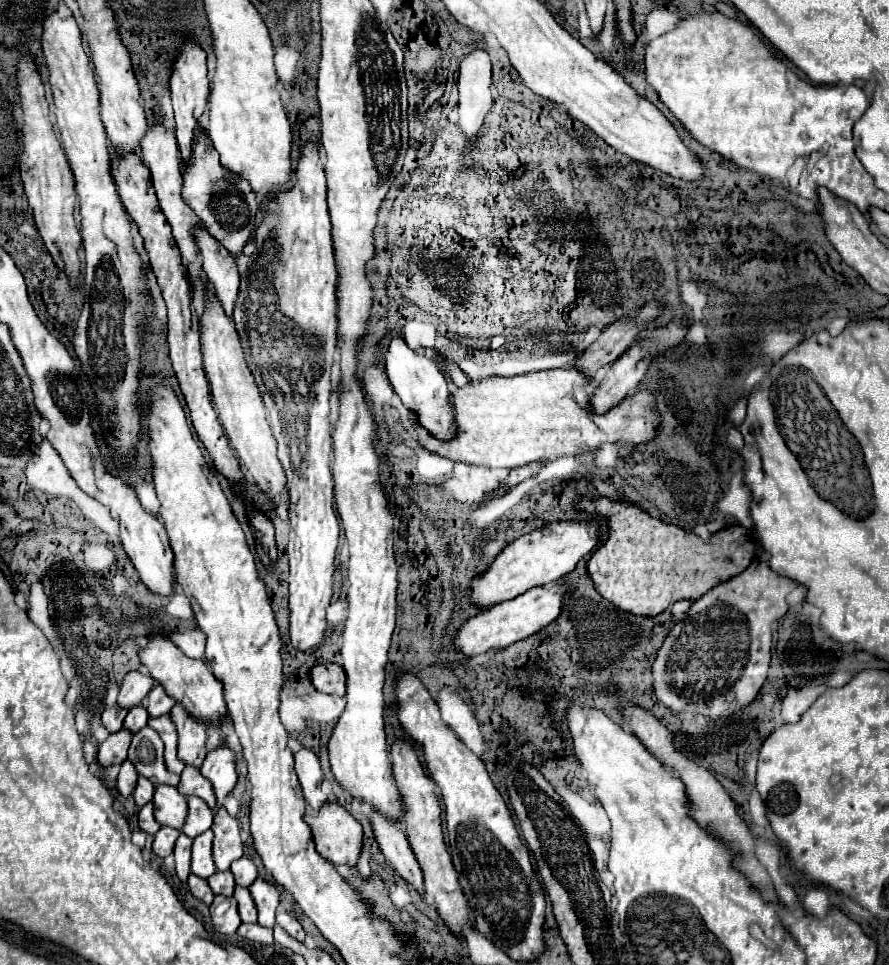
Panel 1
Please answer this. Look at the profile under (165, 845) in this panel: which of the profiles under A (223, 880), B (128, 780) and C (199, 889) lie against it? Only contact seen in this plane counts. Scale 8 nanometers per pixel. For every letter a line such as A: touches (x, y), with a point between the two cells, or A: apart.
A: apart
B: apart
C: apart

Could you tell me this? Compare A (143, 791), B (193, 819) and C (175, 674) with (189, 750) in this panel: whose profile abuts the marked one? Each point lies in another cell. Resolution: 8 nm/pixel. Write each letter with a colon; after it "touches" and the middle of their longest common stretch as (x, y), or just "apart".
A: apart
B: apart
C: touches (190, 713)

